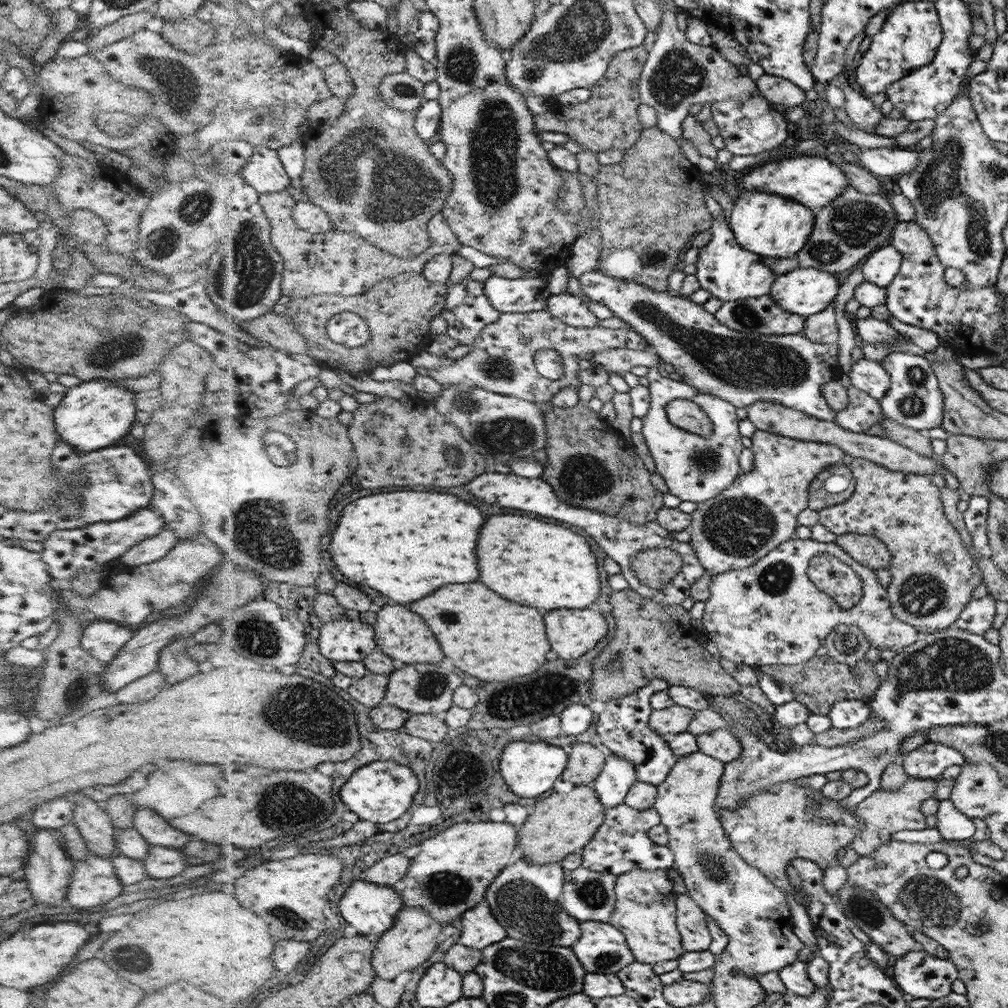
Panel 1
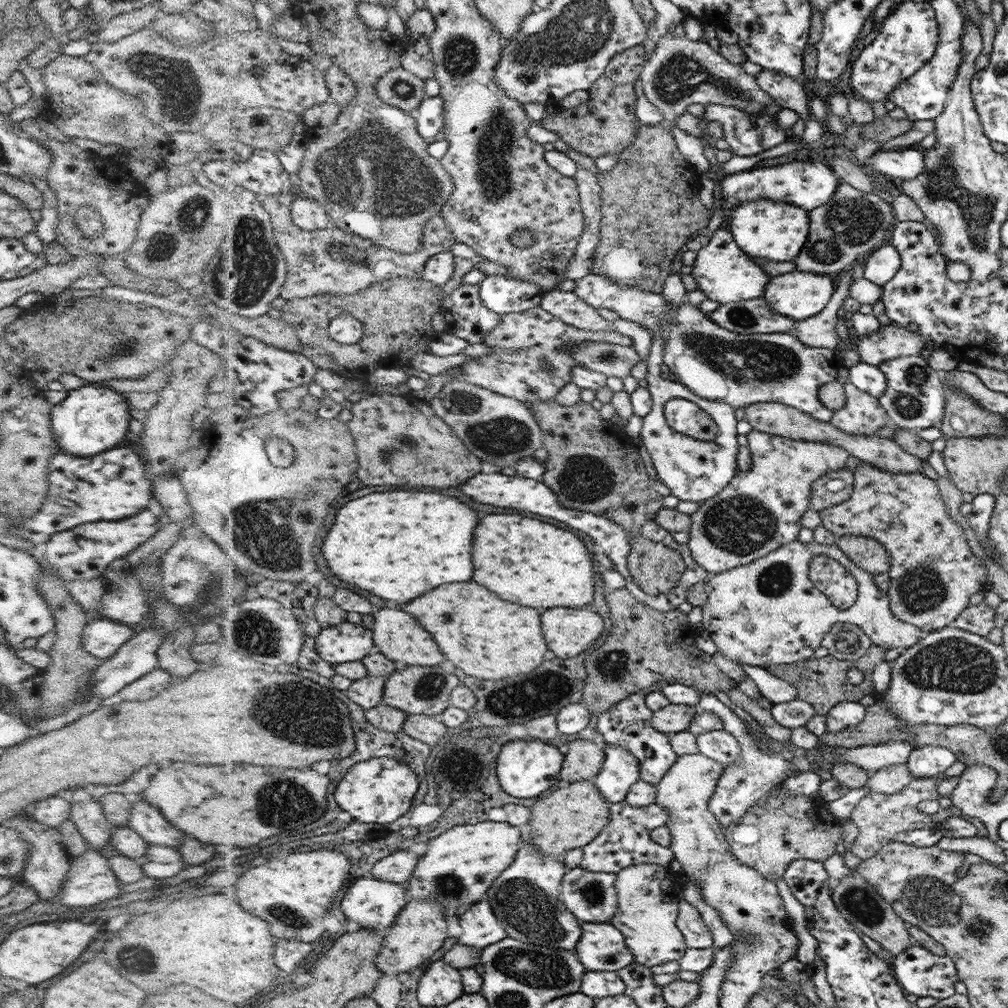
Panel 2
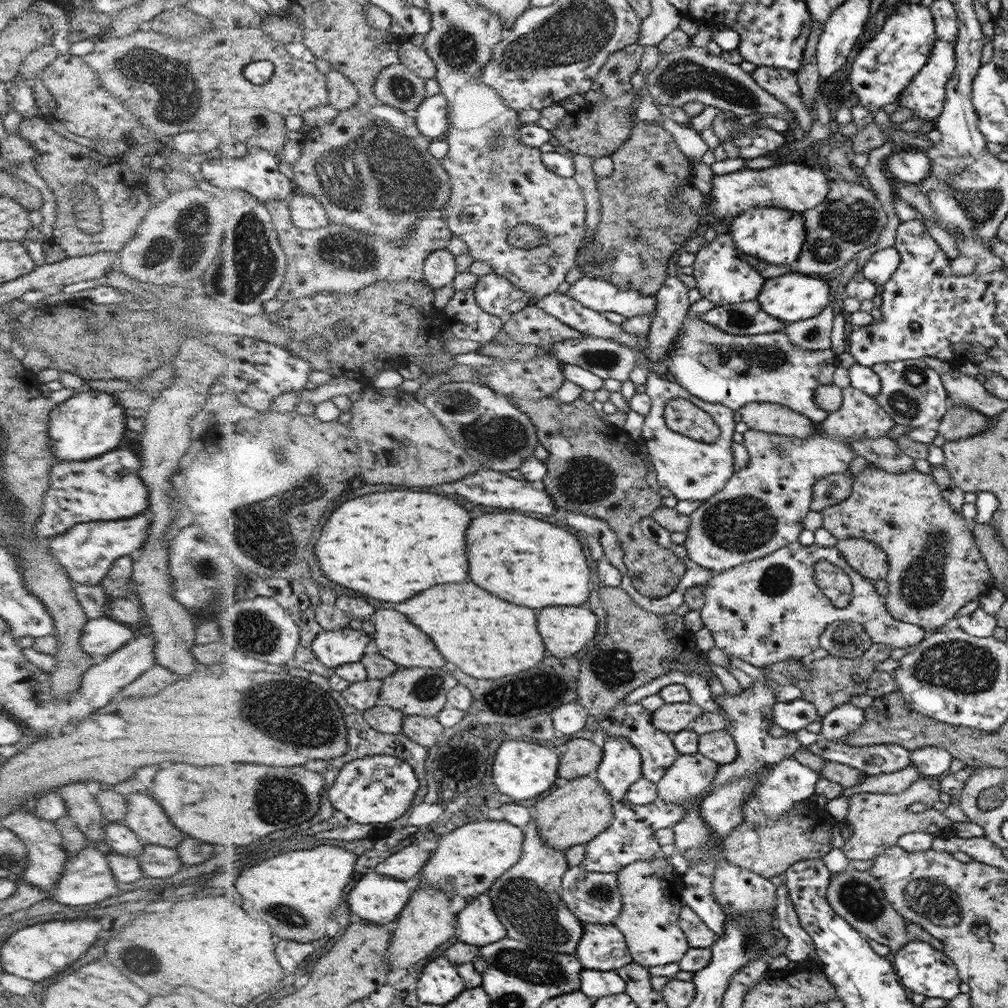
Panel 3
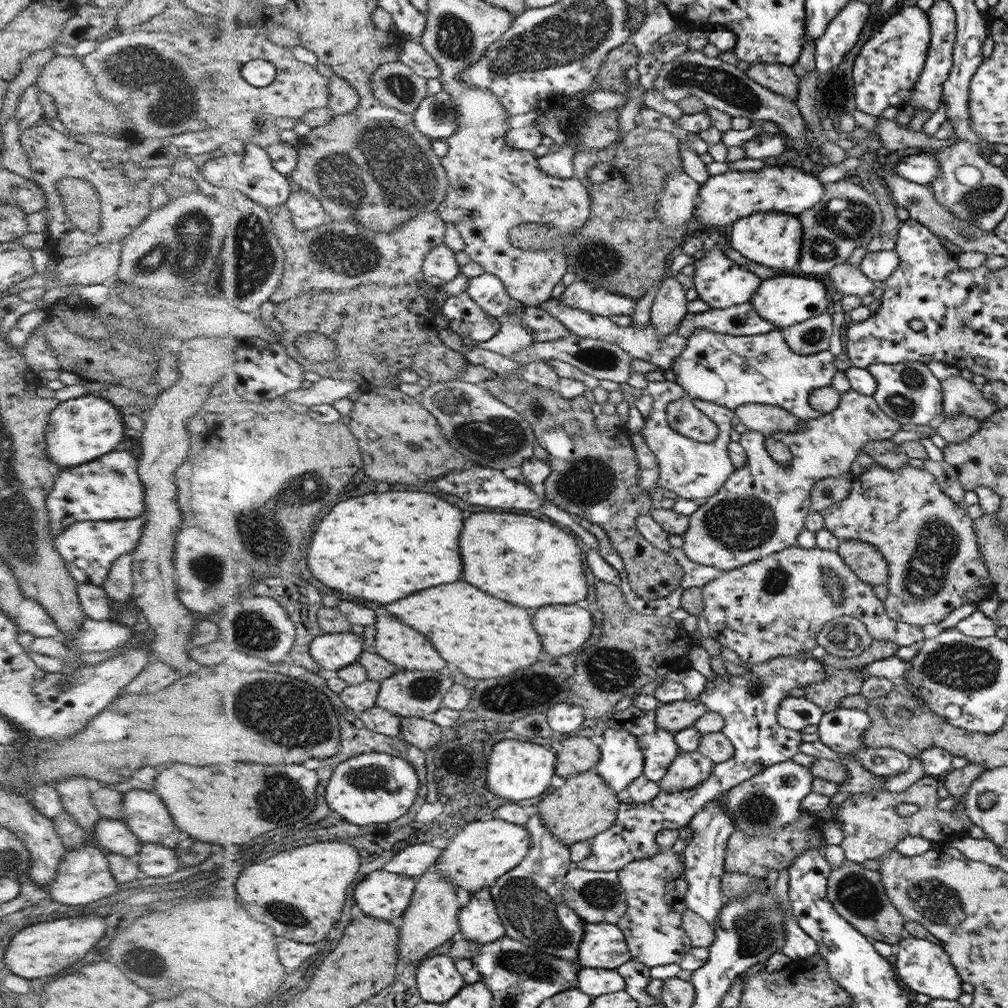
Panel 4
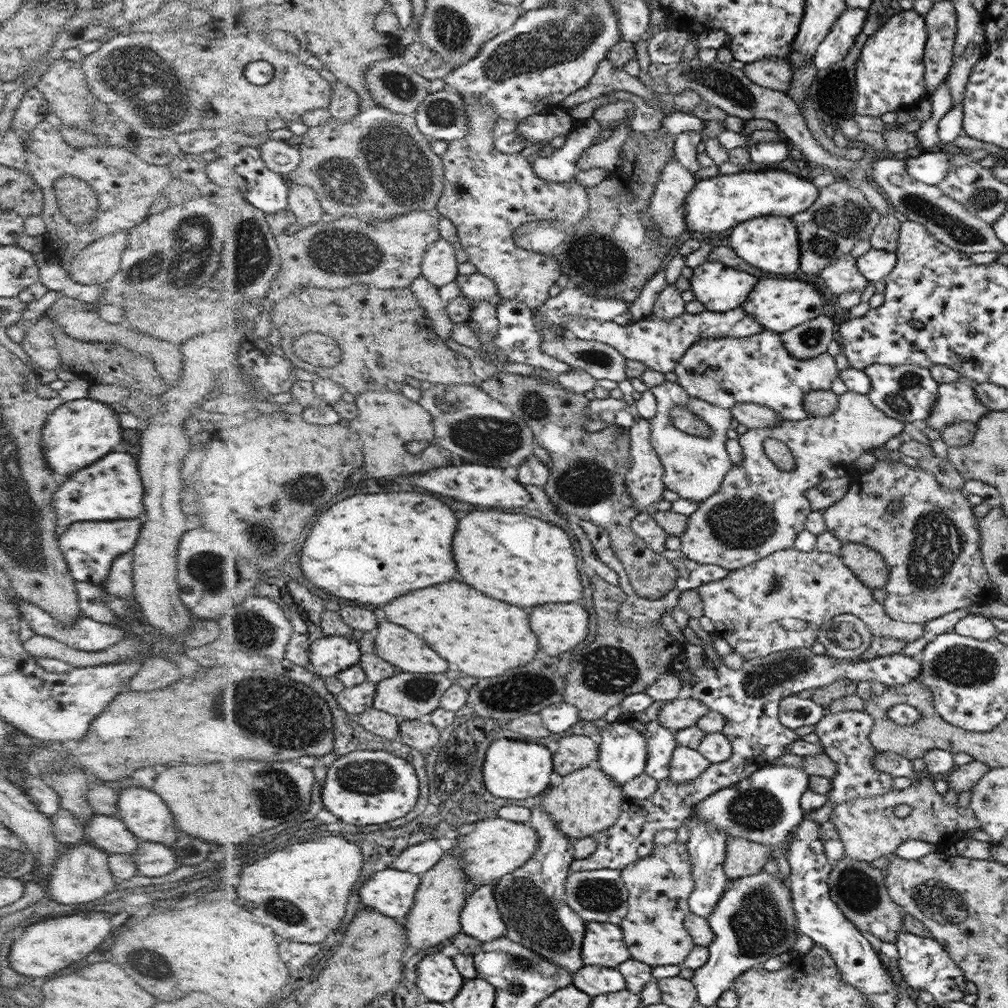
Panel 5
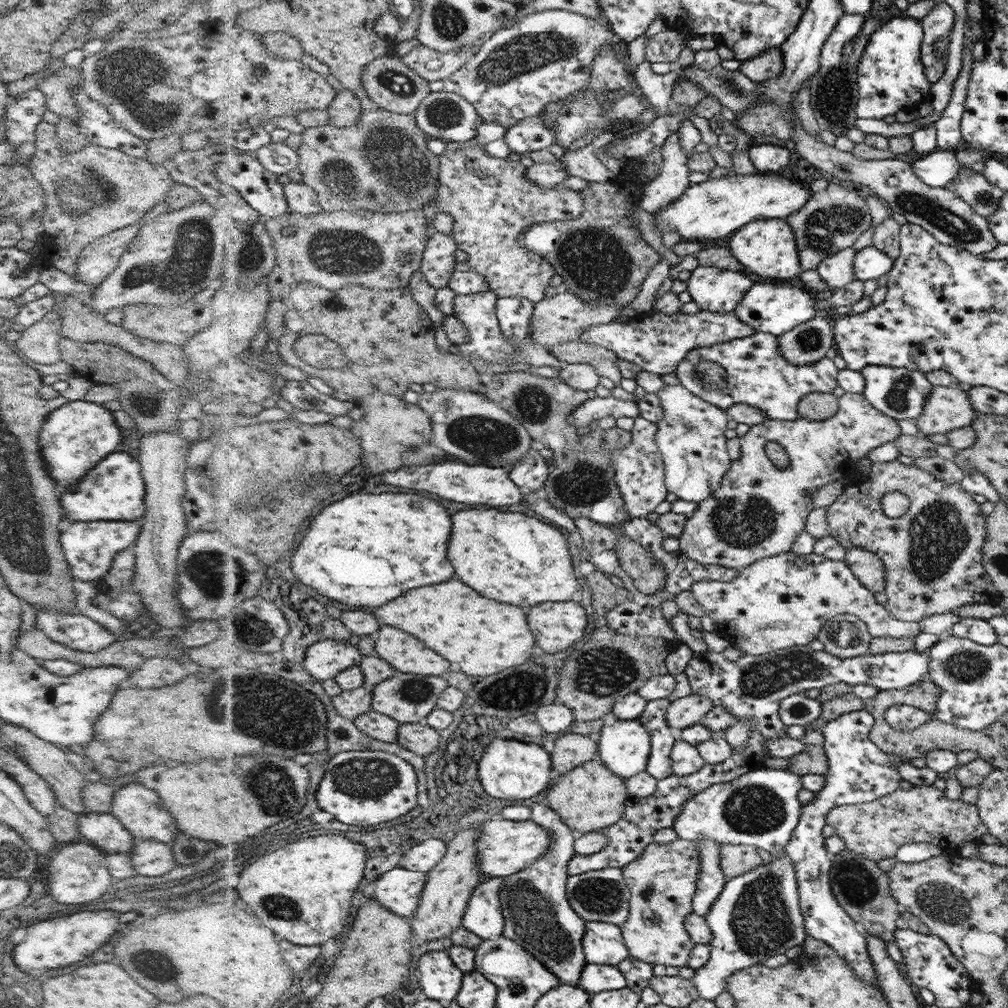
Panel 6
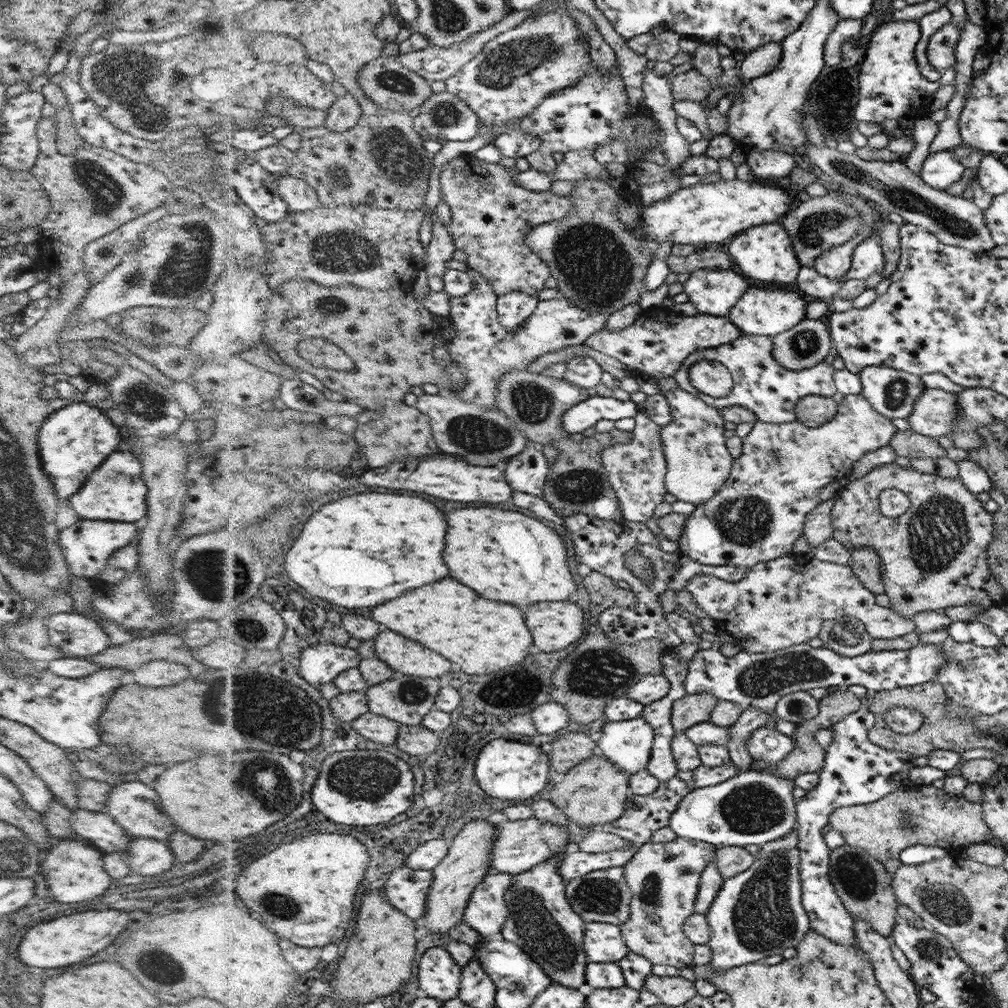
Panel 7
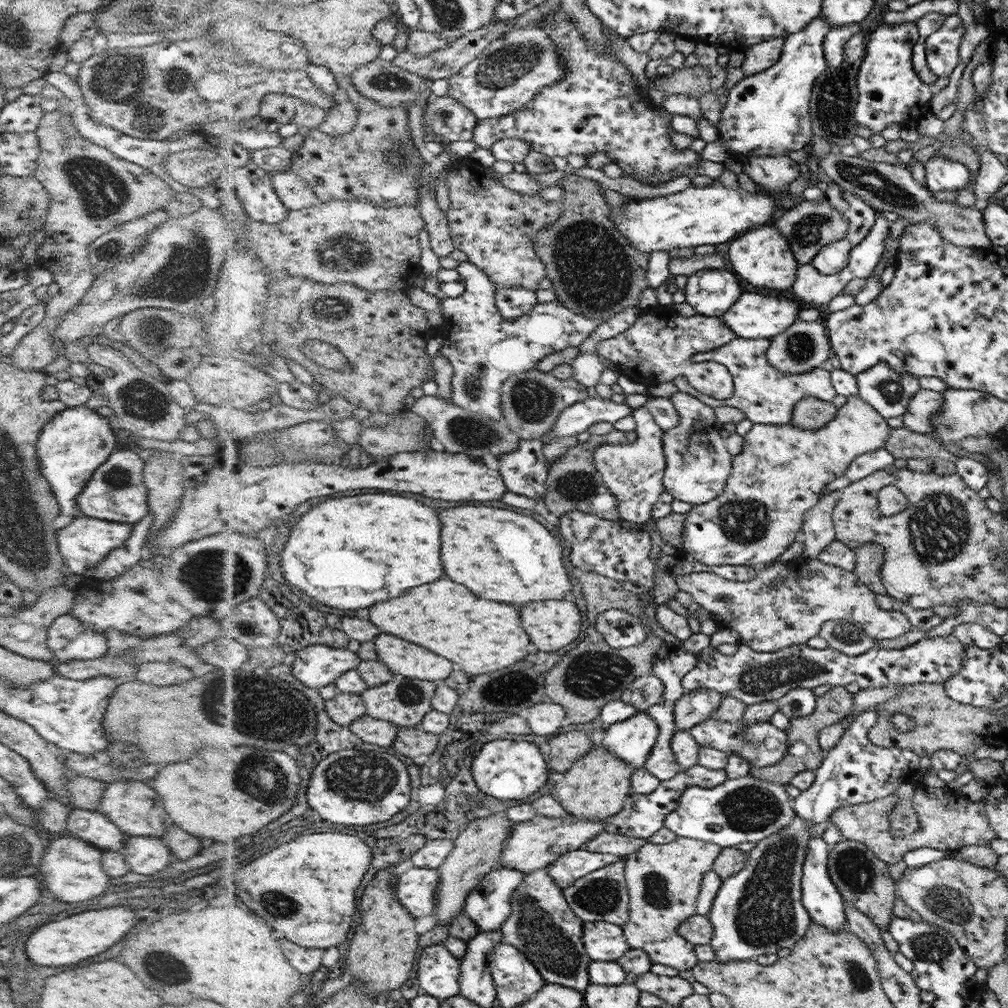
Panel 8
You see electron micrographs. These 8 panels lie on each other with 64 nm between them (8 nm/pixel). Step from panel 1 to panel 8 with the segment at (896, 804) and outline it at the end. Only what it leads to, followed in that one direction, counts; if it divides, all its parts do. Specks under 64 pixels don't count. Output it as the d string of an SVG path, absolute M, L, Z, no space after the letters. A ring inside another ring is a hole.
M917 784L912 797L912 806L918 816L917 831L912 836L896 837L890 831L890 812L898 804L898 797L890 795L869 803L842 806L832 812L829 820L848 840L862 842L875 852L878 859L889 864L903 860L903 857L920 847L940 850L958 850L965 846L986 846L997 837L995 828L988 822L987 811L982 802L975 803L960 793L946 787L933 788Z

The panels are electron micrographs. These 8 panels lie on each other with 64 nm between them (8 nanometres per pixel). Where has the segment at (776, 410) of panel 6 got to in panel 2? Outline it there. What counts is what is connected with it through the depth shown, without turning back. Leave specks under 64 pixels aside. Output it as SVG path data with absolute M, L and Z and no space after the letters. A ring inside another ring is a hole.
M590 273L575 281L573 293L584 299L594 308L608 308L614 310L620 318L640 322L646 326L651 335L664 334L663 364L670 368L670 372L678 378L678 382L690 387L692 392L707 399L730 403L736 409L755 405L756 403L782 403L798 409L812 418L828 422L832 418L833 410L828 409L819 398L819 390L828 382L837 381L838 370L842 361L837 348L815 347L800 341L796 335L788 333L772 334L740 334L718 325L716 321L702 313L692 303L682 303L680 307L672 309L670 303L664 299L662 293L645 291L635 286L620 285L604 275Z

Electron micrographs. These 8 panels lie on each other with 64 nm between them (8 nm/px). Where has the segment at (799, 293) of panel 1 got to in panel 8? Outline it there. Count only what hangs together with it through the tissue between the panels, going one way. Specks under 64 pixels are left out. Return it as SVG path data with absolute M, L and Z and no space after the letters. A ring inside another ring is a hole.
M748 289L726 313L722 314L721 318L738 337L770 339L790 328L798 320L800 306L802 304L798 304L794 298L784 296L784 292L776 293Z

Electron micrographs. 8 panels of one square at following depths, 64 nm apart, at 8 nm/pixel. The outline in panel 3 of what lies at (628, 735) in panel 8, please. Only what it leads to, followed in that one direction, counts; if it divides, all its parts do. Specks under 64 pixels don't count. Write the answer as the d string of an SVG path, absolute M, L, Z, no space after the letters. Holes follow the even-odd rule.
M608 736L603 760L593 776L615 801L624 800L631 786L643 776L643 756L626 738Z

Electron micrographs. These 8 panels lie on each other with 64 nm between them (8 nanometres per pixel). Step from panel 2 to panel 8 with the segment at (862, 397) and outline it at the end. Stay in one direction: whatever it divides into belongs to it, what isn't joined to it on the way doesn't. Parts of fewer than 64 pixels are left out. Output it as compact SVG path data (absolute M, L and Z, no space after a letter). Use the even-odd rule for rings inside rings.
M852 395L847 397L848 401L837 409L837 415L822 428L816 430L808 430L802 427L797 427L792 422L785 425L769 425L769 424L754 424L748 431L746 436L743 436L742 450L740 454L734 456L734 468L731 470L731 476L728 478L727 486L724 492L720 496L714 498L710 502L703 505L693 505L692 510L685 515L685 522L683 528L683 541L680 546L680 552L682 554L688 554L692 559L702 562L708 566L759 566L776 561L778 556L784 554L790 545L798 540L801 528L803 527L804 516L809 508L812 508L818 502L820 493L824 486L827 486L830 482L836 481L844 473L847 472L848 466L855 461L860 454L872 452L874 450L882 449L891 436L891 428L886 423L886 419L870 405L860 398L858 395Z

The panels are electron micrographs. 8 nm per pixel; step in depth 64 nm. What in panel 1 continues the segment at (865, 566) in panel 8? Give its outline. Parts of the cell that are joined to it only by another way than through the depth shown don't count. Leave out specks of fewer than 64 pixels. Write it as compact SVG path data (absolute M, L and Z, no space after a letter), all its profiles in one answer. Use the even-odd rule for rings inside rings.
M846 533L837 535L835 542L856 558L856 561L872 570L889 568L892 561L888 547L875 536Z

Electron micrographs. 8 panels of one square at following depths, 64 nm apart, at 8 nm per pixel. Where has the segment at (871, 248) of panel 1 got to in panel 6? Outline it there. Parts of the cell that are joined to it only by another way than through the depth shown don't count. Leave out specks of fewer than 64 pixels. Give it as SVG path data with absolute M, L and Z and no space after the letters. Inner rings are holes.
M830 182L822 191L786 218L796 235L799 250L799 262L802 270L816 270L820 262L828 256L834 256L845 249L850 249L862 234L872 226L872 214L860 191L840 182Z

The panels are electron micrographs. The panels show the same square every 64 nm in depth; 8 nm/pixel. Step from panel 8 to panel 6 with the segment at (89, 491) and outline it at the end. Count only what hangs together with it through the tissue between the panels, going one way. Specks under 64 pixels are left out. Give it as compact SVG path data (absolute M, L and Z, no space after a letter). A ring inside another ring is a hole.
M114 450L86 472L78 484L62 491L59 500L64 516L73 521L135 521L146 514L145 494L139 460L129 453Z

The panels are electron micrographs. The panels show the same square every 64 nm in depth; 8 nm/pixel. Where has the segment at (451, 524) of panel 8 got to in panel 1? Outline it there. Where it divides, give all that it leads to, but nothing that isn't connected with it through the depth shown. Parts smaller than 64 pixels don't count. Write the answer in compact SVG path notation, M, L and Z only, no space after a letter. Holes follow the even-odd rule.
M500 514L488 518L484 538L480 538L480 566L484 566L480 582L500 590L512 602L544 610L588 608L600 598L602 590L598 558L584 536L558 524L524 516Z

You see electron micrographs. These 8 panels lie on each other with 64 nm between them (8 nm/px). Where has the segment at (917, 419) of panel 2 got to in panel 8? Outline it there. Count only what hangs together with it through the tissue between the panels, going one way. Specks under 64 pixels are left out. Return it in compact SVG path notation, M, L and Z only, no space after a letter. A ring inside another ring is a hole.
M886 364L872 366L855 376L859 384L857 394L886 418L902 416L910 401L921 389L915 376L900 374Z

